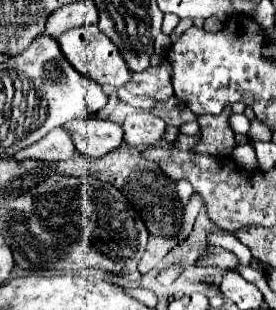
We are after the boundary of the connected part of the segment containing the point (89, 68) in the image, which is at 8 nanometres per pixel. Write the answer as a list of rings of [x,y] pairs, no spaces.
[[[87,25],[81,29],[71,29],[67,33],[63,33],[59,37],[59,47],[65,53],[67,61],[85,77],[93,79],[95,83],[103,85],[103,87],[123,87],[129,79],[131,79],[131,71],[125,65],[125,59],[121,57],[121,53],[117,51],[117,47],[111,43],[111,39],[107,39],[107,35],[103,35],[99,31],[97,25]]]

